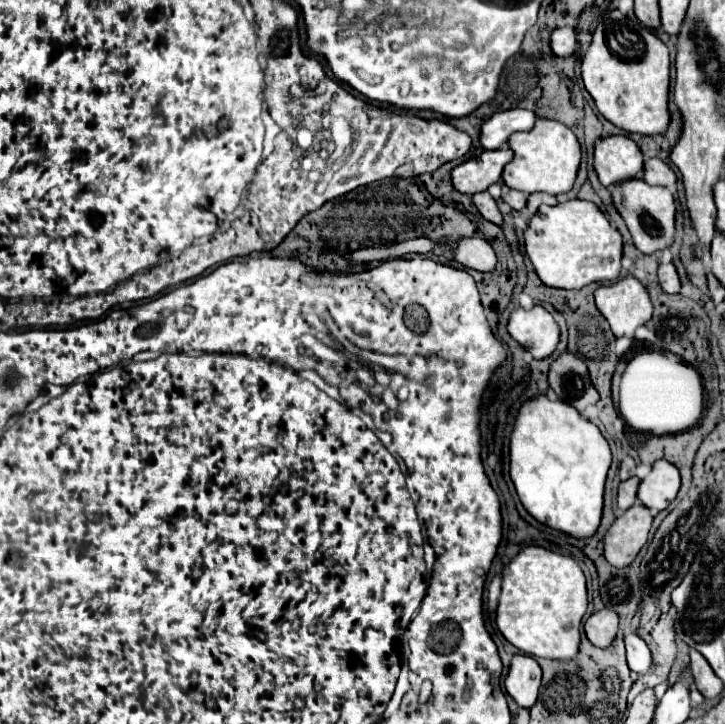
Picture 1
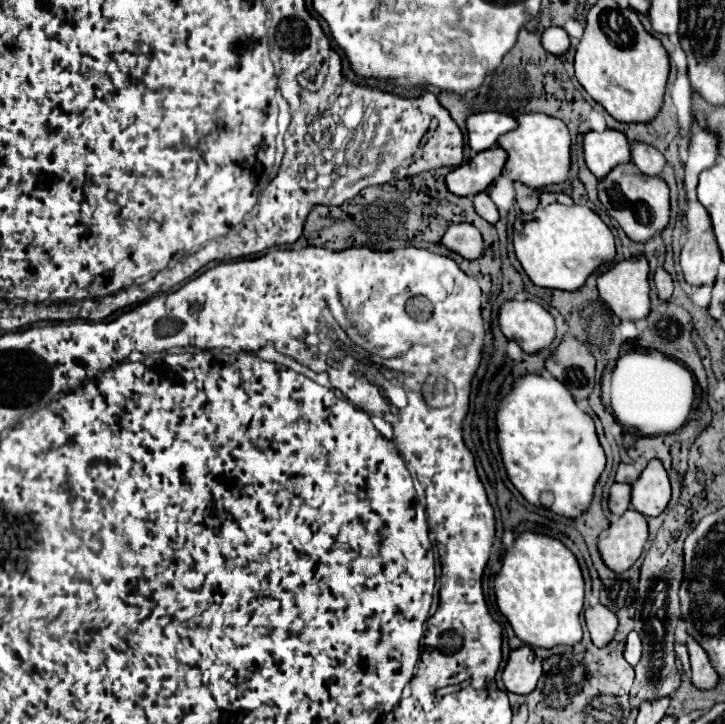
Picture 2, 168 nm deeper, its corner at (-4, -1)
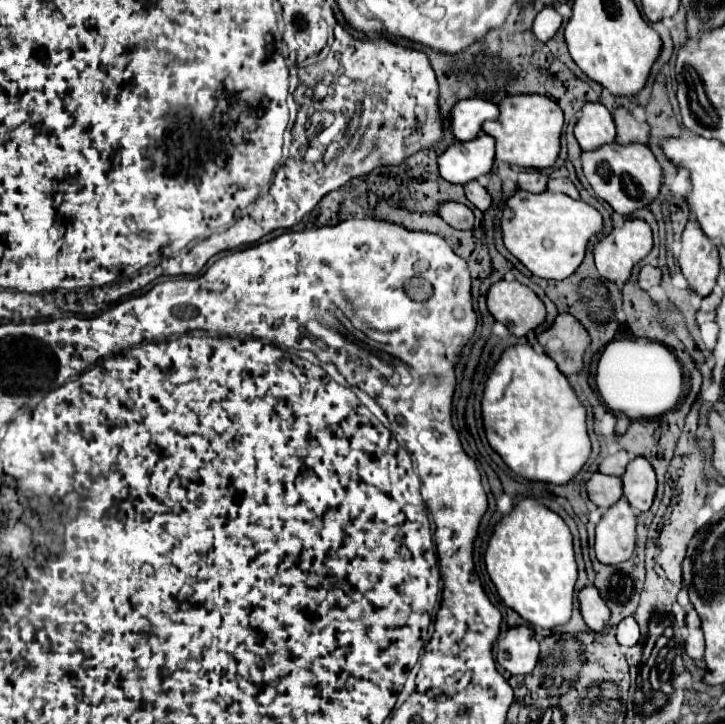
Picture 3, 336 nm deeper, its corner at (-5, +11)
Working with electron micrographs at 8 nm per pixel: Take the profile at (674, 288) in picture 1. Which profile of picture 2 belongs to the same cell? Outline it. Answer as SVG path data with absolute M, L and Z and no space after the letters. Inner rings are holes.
M658 268L654 272L654 284L656 284L660 300L668 300L672 296L672 288L674 288L672 286L672 278L670 278L670 274L664 268Z

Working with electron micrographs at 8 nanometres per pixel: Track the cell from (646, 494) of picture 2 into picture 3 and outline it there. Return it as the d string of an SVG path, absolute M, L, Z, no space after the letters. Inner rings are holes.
M635 458L627 464L627 472L623 474L623 494L629 504L645 512L651 508L657 492L657 474L651 468L647 458Z

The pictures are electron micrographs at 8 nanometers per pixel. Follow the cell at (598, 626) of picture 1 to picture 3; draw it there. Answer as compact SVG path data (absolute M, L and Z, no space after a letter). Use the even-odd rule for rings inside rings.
M587 586L579 592L579 604L581 604L583 620L591 630L601 632L609 624L611 610L603 602L603 598L599 596L599 590L595 586Z

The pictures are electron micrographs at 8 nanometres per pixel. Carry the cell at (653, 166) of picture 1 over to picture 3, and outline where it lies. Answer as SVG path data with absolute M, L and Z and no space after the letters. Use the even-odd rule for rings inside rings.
M617 108L613 112L615 126L617 126L617 140L619 144L647 144L647 122L637 122L631 112L625 108Z

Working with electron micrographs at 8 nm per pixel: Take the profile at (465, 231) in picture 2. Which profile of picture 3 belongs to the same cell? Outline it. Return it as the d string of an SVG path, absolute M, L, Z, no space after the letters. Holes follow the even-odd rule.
M447 202L439 206L439 216L455 230L471 230L475 224L473 212L465 204Z

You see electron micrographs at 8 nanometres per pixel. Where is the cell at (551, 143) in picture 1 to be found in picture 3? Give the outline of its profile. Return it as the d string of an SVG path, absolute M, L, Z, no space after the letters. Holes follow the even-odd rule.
M517 94L507 96L499 104L499 118L485 122L483 130L497 140L495 158L521 168L551 168L561 152L561 130L563 110L547 96L539 94Z

